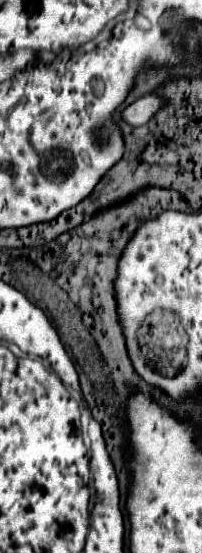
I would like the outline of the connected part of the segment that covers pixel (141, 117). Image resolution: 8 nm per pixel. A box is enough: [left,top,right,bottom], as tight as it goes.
[121,95,161,127]

